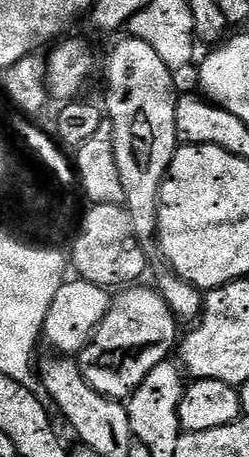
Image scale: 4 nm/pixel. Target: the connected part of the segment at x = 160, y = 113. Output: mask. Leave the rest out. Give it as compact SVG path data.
M125 37L110 53L110 61L106 65L106 103L108 121L114 126L114 160L116 169L120 169L120 185L124 189L126 212L132 217L132 229L136 233L138 243L144 249L149 274L154 274L153 286L168 301L168 309L186 325L193 325L202 318L204 295L197 287L184 281L170 268L158 245L158 199L162 196L162 182L166 179L168 169L172 165L174 155L180 146L180 136L176 125L176 105L180 91L174 88L175 72L170 71L156 49L148 43L133 37Z

